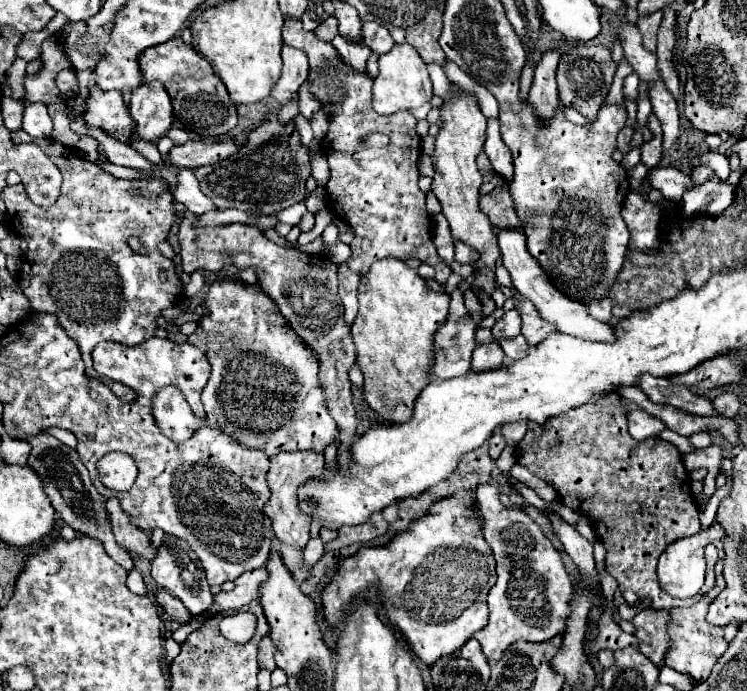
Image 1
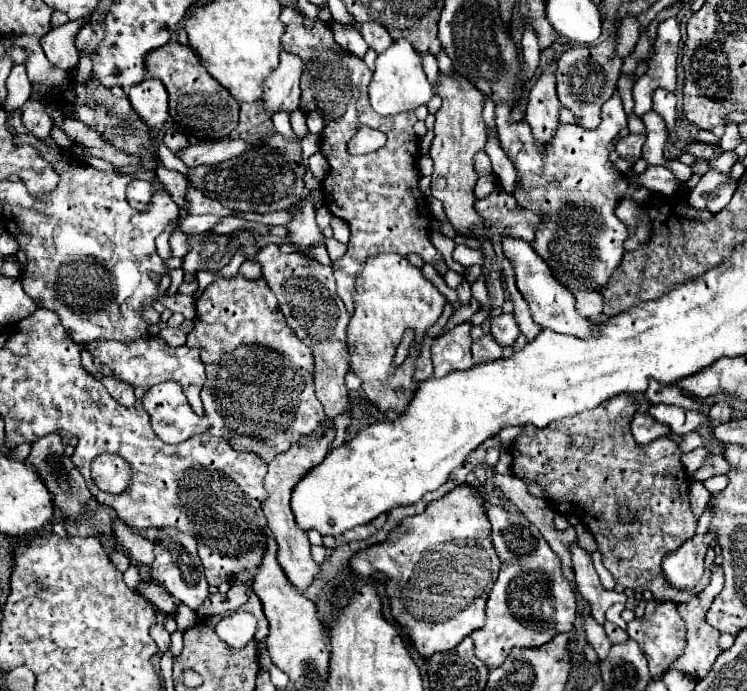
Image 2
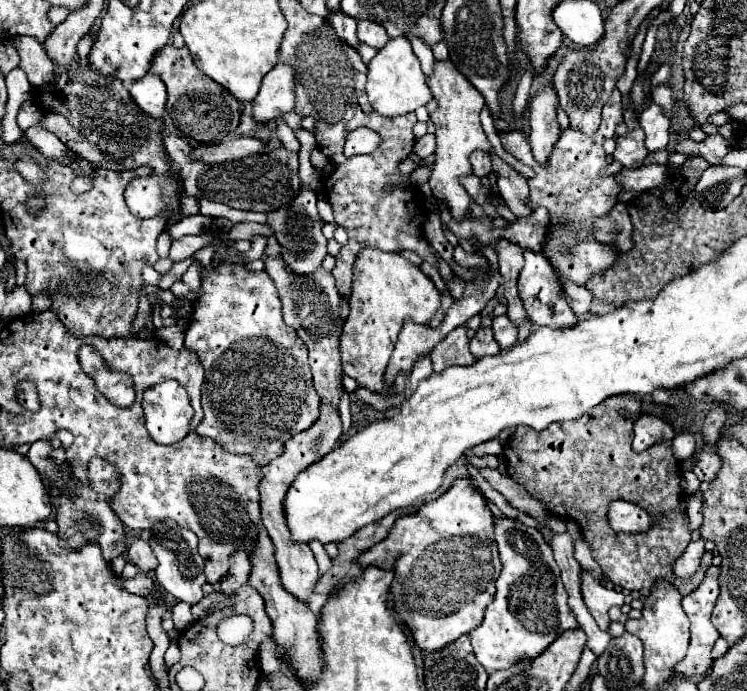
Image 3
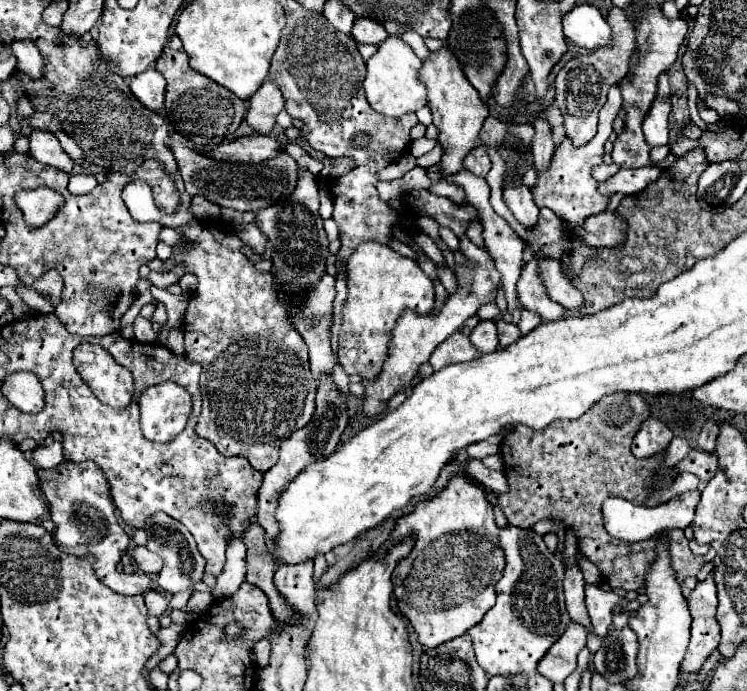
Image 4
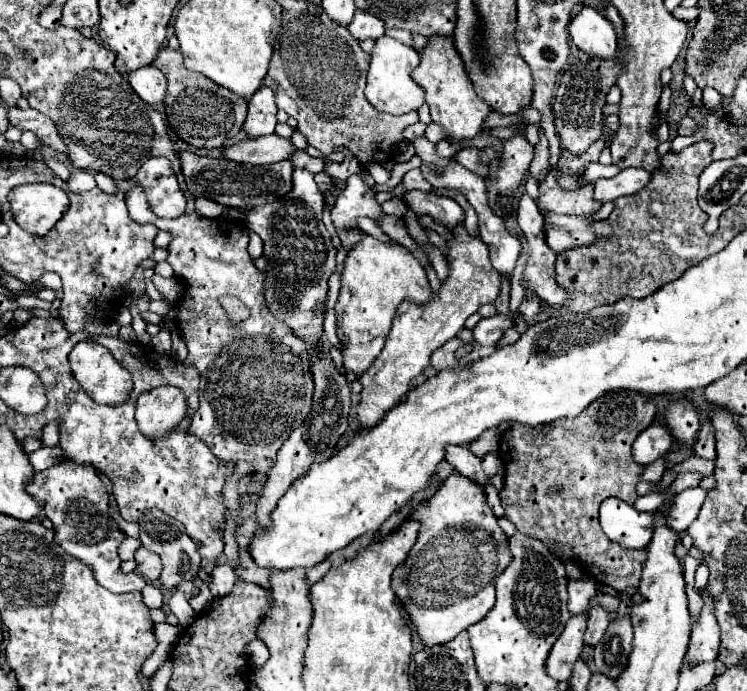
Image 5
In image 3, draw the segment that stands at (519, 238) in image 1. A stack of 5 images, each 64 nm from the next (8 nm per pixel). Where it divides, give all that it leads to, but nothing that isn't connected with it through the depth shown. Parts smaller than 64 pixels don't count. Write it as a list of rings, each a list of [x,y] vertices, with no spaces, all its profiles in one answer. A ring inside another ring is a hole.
[[[524,250],[524,268],[520,270],[520,276],[518,276],[518,294],[524,302],[524,308],[528,310],[530,322],[534,326],[548,326],[548,328],[564,330],[578,322],[576,314],[568,306],[568,298],[564,298],[562,286],[554,274],[550,262],[540,252]]]

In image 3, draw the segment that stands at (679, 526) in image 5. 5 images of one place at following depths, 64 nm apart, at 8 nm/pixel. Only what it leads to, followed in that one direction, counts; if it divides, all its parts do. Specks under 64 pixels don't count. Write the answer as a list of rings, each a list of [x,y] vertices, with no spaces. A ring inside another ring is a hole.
[[[616,500],[608,510],[610,526],[616,532],[646,532],[652,526],[652,518],[640,508],[626,500]]]

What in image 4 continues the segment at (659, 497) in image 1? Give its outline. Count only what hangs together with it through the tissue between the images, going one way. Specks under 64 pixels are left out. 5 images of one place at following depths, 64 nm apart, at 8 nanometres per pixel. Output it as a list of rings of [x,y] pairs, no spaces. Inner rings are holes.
[[[610,394],[608,398],[602,398],[596,402],[584,416],[578,420],[568,420],[568,422],[552,422],[540,432],[534,432],[528,426],[516,426],[514,432],[506,434],[500,446],[500,454],[504,460],[504,474],[510,484],[510,494],[500,494],[498,496],[498,506],[506,514],[508,522],[512,526],[522,526],[530,528],[542,518],[554,520],[558,526],[572,528],[576,538],[578,538],[578,550],[590,558],[602,578],[612,586],[612,588],[622,588],[622,590],[640,590],[644,588],[644,578],[650,568],[650,564],[656,560],[656,542],[662,538],[660,534],[642,540],[642,542],[620,542],[618,538],[612,538],[604,530],[604,518],[602,518],[602,502],[610,496],[620,496],[626,498],[634,504],[644,504],[648,496],[652,494],[652,484],[658,484],[660,492],[668,486],[672,486],[676,474],[672,468],[662,466],[664,454],[654,454],[652,458],[636,458],[630,450],[632,438],[640,428],[640,422],[648,418],[648,406],[640,394]],[[666,530],[664,534],[668,536],[670,560],[672,560],[672,568],[676,570],[678,582],[684,584],[684,580],[688,576],[696,578],[706,560],[696,559],[696,556],[692,554],[692,550],[688,546],[688,538],[684,536],[684,530]]]

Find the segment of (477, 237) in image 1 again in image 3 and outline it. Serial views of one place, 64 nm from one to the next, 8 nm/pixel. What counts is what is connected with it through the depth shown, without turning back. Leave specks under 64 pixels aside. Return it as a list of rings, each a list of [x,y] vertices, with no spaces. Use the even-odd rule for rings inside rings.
[[[436,62],[434,74],[428,78],[428,86],[434,98],[438,100],[438,108],[430,114],[436,126],[436,152],[434,152],[436,160],[428,184],[436,200],[446,200],[454,220],[468,220],[470,216],[468,206],[472,204],[472,198],[460,184],[460,178],[472,176],[472,164],[468,160],[472,152],[476,152],[478,148],[484,148],[489,153],[493,152],[480,124],[480,110],[484,108],[486,102],[482,94],[456,70],[452,62]]]

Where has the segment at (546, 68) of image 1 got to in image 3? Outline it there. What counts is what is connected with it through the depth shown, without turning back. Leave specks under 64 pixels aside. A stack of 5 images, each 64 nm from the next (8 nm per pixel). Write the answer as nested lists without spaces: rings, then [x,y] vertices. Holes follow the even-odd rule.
[[[552,84],[542,86],[532,96],[528,106],[528,120],[530,120],[528,140],[532,146],[532,154],[540,164],[548,162],[552,146],[558,140],[558,134],[562,133],[556,122],[556,110],[558,110],[558,98]]]

